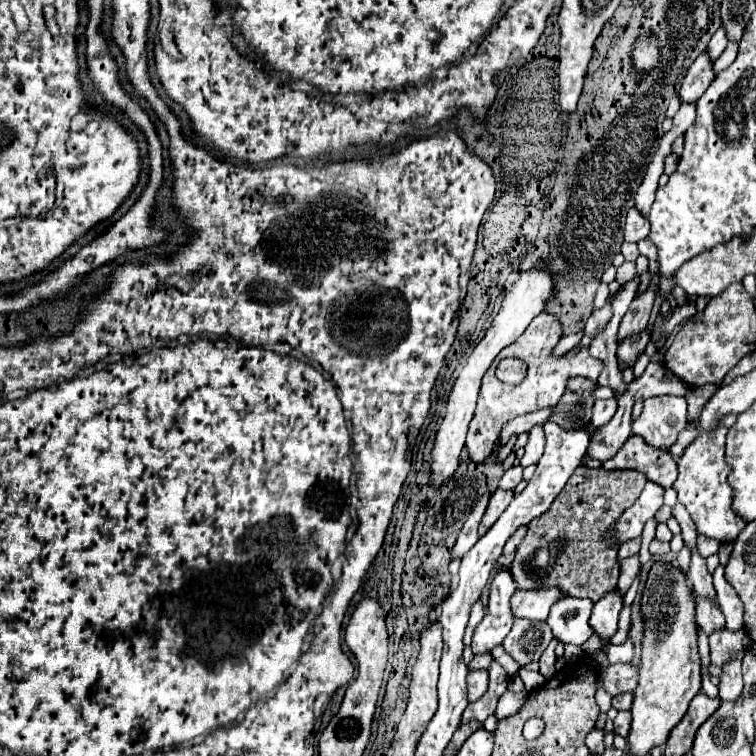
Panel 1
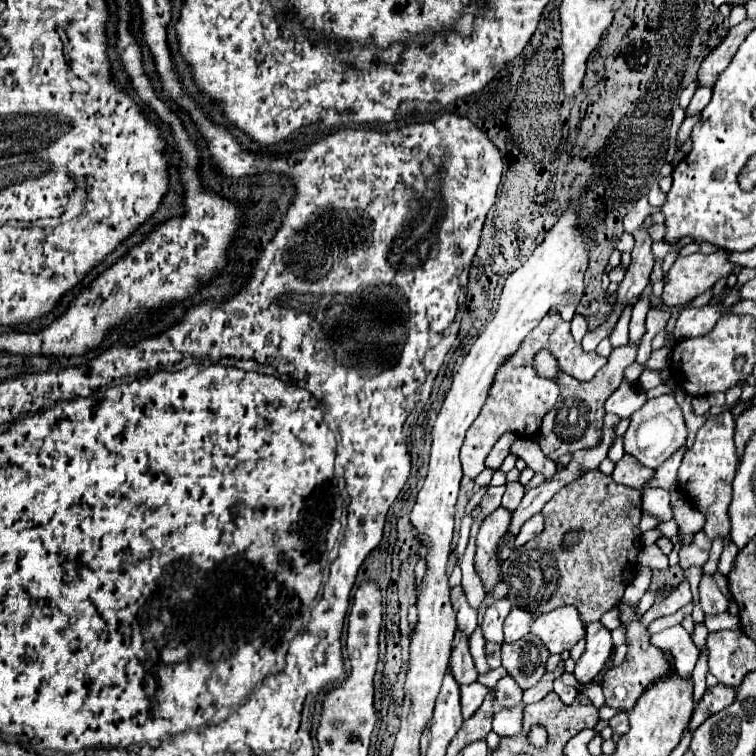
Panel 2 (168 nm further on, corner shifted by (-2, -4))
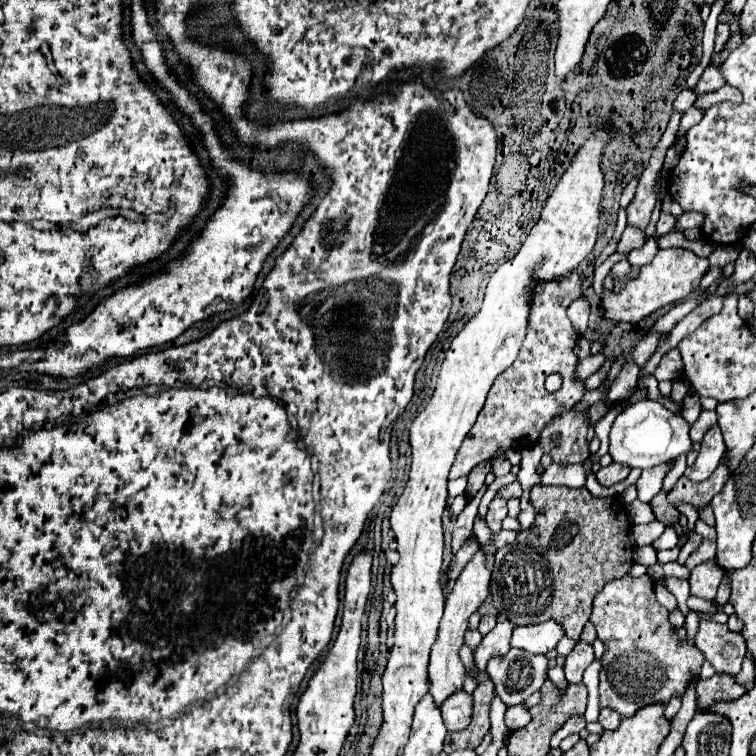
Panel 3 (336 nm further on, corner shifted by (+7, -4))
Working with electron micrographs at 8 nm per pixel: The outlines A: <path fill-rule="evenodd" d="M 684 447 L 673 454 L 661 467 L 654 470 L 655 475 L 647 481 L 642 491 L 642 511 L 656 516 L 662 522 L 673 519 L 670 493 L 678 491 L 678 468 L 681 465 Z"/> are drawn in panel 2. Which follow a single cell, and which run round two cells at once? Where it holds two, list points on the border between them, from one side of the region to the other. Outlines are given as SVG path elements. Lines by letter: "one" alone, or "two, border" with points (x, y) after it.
A: two, border (642, 491), (650, 486), (659, 486), (669, 493)

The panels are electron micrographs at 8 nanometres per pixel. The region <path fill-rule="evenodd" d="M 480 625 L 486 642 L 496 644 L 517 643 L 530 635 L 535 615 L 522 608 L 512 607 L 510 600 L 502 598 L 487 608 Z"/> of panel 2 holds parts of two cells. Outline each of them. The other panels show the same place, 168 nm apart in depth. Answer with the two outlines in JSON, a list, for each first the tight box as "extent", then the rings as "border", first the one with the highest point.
[{"extent":[480,598,512,643],"border":[[[507,598],[495,600],[495,603],[487,608],[483,623],[480,625],[486,642],[503,643],[503,623],[505,623],[511,609],[512,605]]]},{"extent":[503,607,535,643],"border":[[[512,607],[503,623],[503,643],[517,643],[521,638],[530,635],[530,625],[535,615],[522,608]]]}]

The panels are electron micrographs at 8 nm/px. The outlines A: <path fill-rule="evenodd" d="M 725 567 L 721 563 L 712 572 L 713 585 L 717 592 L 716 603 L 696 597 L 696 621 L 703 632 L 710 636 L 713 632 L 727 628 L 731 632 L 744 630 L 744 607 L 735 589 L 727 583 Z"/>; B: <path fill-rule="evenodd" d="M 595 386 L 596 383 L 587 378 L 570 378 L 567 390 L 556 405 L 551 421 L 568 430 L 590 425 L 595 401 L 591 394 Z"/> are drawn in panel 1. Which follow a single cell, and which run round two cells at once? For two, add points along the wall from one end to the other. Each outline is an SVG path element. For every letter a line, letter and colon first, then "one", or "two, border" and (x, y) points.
A: two, border (717, 602), (720, 611), (724, 615), (726, 627)
B: one

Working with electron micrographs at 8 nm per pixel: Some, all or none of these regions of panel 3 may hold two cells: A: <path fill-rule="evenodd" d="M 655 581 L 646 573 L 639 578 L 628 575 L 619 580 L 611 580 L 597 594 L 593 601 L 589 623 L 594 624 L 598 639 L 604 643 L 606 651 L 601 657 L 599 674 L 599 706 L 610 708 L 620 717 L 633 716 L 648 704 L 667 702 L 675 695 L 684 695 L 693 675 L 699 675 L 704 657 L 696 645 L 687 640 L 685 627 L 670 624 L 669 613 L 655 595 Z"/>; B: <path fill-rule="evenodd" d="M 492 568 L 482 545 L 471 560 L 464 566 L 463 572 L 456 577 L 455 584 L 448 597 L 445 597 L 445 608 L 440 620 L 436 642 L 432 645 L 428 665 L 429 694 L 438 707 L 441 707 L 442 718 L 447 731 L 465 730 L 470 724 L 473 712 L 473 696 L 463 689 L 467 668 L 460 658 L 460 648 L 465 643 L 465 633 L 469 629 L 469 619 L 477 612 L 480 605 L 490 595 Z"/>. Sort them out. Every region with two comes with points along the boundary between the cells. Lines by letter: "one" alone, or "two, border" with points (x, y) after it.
A: one
B: two, border (463, 689), (452, 693), (441, 706)

